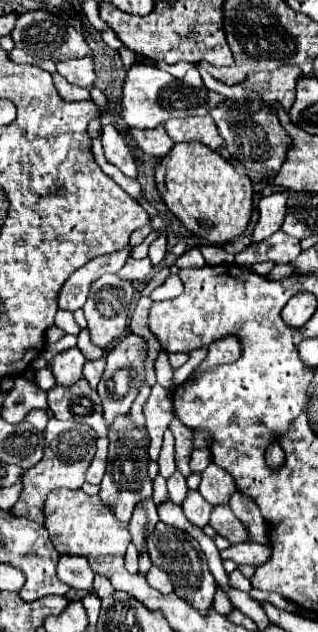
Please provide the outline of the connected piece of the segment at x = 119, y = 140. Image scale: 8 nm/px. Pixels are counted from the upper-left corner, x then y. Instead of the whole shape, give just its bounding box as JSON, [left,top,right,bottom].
[102,123,136,179]

